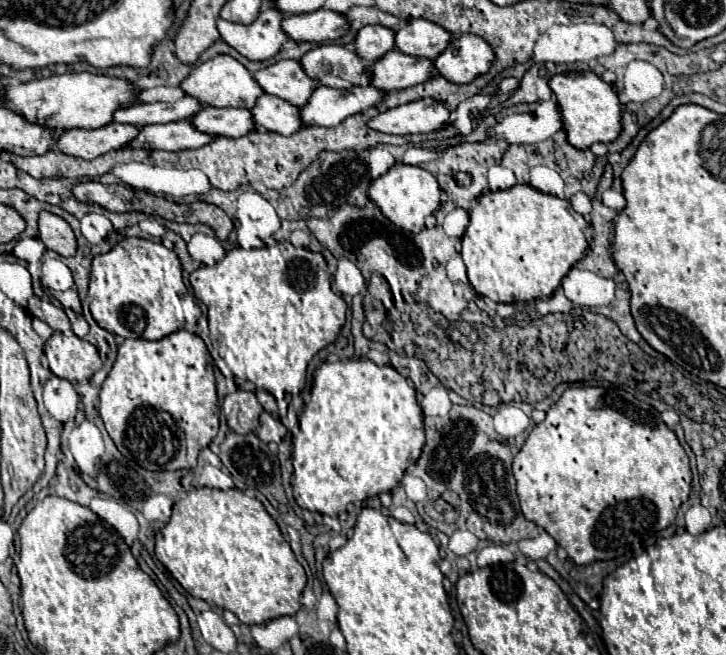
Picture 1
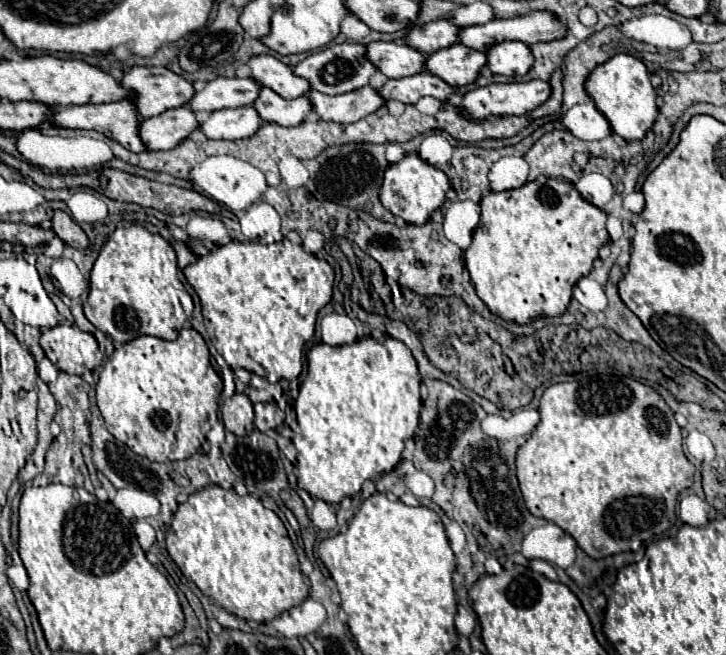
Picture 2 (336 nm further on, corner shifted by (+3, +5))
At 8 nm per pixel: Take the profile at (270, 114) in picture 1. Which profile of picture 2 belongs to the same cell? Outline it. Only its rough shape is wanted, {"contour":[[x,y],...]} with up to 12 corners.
{"contour":[[371,85],[343,95],[309,89],[321,121],[355,123],[385,103]]}

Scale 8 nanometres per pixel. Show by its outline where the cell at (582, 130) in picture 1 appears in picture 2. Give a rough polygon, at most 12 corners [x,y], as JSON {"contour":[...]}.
{"contour":[[619,53],[585,91],[625,141],[657,119],[647,67]]}

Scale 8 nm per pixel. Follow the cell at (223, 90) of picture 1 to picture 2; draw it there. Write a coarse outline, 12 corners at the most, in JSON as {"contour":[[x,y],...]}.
{"contour":[[273,55],[247,61],[251,77],[283,99],[301,97],[309,83]]}

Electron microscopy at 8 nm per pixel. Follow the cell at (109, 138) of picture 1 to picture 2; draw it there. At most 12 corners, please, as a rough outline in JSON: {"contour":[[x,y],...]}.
{"contour":[[177,107],[139,125],[149,151],[175,147],[195,129],[195,113]]}

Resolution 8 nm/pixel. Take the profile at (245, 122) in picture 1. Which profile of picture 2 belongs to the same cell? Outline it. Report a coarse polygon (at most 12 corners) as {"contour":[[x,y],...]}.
{"contour":[[261,87],[253,103],[261,119],[291,127],[309,113],[309,99],[281,99]]}

